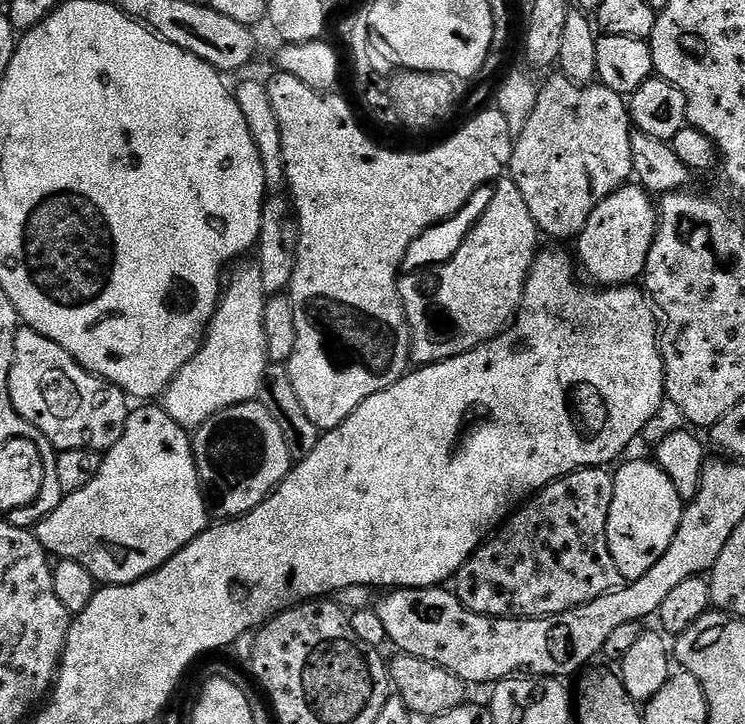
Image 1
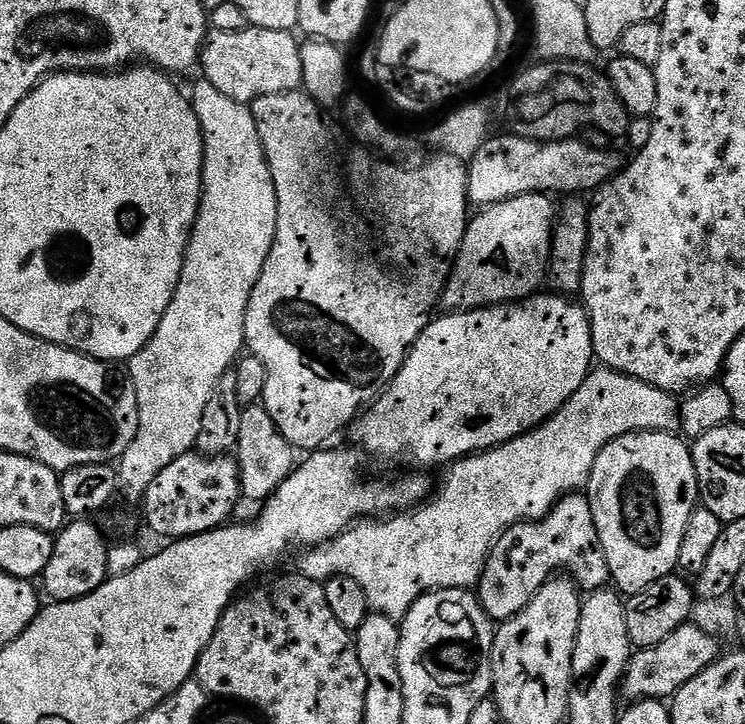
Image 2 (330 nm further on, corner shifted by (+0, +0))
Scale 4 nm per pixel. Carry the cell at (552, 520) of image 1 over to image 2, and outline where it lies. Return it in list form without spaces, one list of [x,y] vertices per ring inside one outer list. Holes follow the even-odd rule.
[[[587,495],[563,496],[553,506],[551,512],[541,520],[525,520],[523,524],[510,526],[498,537],[495,546],[492,547],[486,558],[480,575],[478,585],[480,605],[484,607],[484,612],[493,622],[506,621],[510,617],[518,615],[535,598],[538,590],[544,588],[545,582],[553,579],[557,574],[571,574],[577,585],[588,594],[609,587],[610,577],[606,566],[606,554],[602,554],[602,546],[598,542],[598,530],[594,526],[594,514],[590,510]]]

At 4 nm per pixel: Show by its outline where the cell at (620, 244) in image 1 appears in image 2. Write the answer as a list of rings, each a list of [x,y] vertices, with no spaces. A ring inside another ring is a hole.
[[[537,294],[519,302],[493,304],[491,308],[452,310],[444,314],[448,316],[437,315],[424,327],[422,334],[408,351],[408,357],[404,359],[404,365],[398,370],[396,377],[380,393],[375,403],[355,421],[351,429],[353,438],[376,460],[385,460],[388,464],[405,464],[408,470],[428,470],[424,468],[432,468],[435,464],[451,466],[466,456],[488,452],[491,448],[500,447],[501,444],[509,444],[511,440],[525,436],[527,432],[532,432],[541,424],[545,424],[551,416],[556,415],[564,407],[564,403],[571,398],[574,390],[582,386],[582,382],[594,367],[594,353],[592,327],[583,303],[573,302],[569,297],[559,294],[544,295]]]

